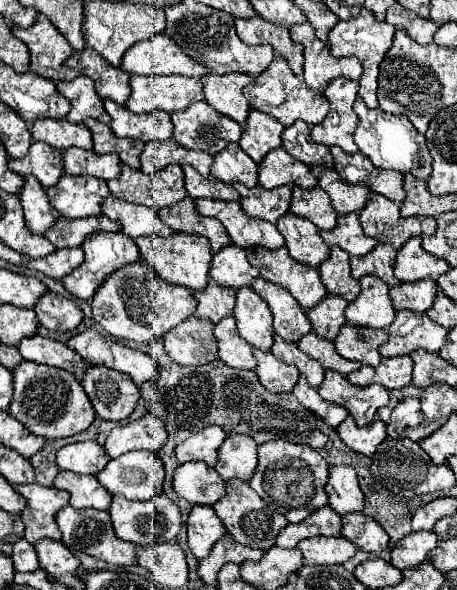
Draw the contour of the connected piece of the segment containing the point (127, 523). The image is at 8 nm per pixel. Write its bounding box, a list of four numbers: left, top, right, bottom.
[108,494,180,544]

